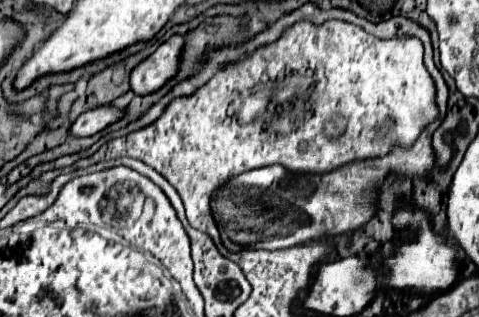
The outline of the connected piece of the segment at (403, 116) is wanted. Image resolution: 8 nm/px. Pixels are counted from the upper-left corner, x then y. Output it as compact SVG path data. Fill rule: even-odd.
M336 19L326 21L320 27L306 21L296 23L276 43L258 49L252 57L248 57L238 65L228 65L226 69L218 71L202 89L198 89L198 93L194 93L194 97L174 99L166 107L162 117L152 125L134 131L126 137L108 141L90 159L84 159L80 163L98 163L114 157L132 157L146 161L146 165L150 165L162 177L166 177L168 183L178 191L186 207L188 223L194 229L210 235L212 241L218 245L220 253L228 258L230 253L220 241L216 223L210 217L210 197L214 189L222 181L226 181L226 177L232 177L232 173L238 175L272 163L282 163L290 171L330 171L350 161L386 155L396 143L412 145L420 129L424 129L426 123L438 117L438 107L434 101L436 89L432 77L428 75L428 71L424 71L422 51L424 51L422 43L418 39L396 37L390 41L380 41L356 25ZM292 73L300 75L302 80L299 83L300 89L291 102L282 103L281 107L286 111L292 111L296 109L297 101L304 98L308 101L306 107L308 113L297 119L298 123L293 126L290 133L281 135L272 127L277 116L283 116L279 112L278 105L270 105L266 111L258 113L250 125L244 125L238 117L234 117L230 105L236 93L252 92L257 85L265 85L270 81L282 83Z

